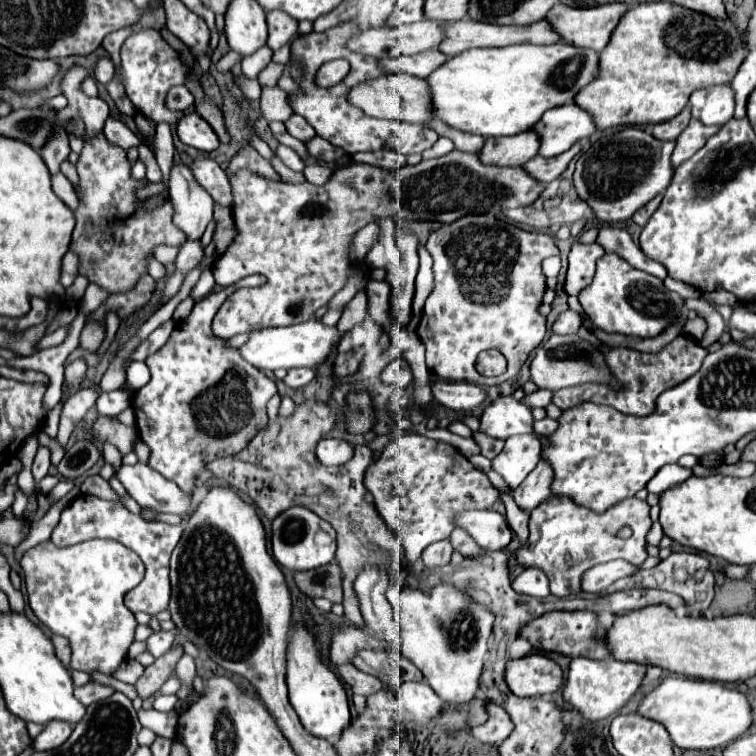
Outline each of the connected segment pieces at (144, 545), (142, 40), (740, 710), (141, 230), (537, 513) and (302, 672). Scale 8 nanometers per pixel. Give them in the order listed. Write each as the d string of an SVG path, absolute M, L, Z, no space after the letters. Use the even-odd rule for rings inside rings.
M77 496L73 502L65 506L61 512L61 520L55 526L51 540L57 546L69 546L69 544L79 544L91 538L109 538L117 540L123 546L131 548L139 558L143 560L147 572L145 578L141 580L139 586L135 586L131 592L125 594L125 606L131 612L145 612L155 616L161 610L167 610L169 604L169 556L173 548L177 546L179 538L183 534L183 526L171 526L171 524L151 524L145 522L139 514L129 512L123 504L95 498L95 496Z
M145 28L135 34L131 34L123 46L121 46L121 64L117 68L117 76L121 78L121 84L125 88L127 98L133 102L135 110L149 118L155 124L169 124L175 126L179 118L185 116L181 110L167 108L167 94L173 86L185 84L185 68L179 58L179 54L161 38L159 30Z
M665 678L657 690L649 692L639 710L645 718L661 722L675 746L683 750L713 750L725 748L741 738L753 722L751 704L739 690L729 690L719 682L689 680L689 678Z
M103 134L85 142L77 162L77 172L81 204L75 212L77 224L71 238L71 250L81 258L79 272L85 274L89 282L97 282L111 294L119 290L131 290L135 282L147 272L145 258L151 256L155 246L181 246L185 242L185 236L171 220L173 206L167 202L153 212L145 210L145 202L135 198L135 190L145 186L147 180L131 178L127 152L111 146Z
M547 498L529 514L529 538L515 552L517 562L527 566L537 566L543 570L551 582L551 594L557 598L569 598L579 594L581 574L597 564L623 558L631 564L641 564L647 558L645 534L651 528L649 504L639 498L627 498L619 502L605 514L595 514L583 506L577 506L569 498ZM625 526L631 528L629 538L619 538L617 532Z
M295 628L291 632L287 648L287 686L289 686L289 702L309 734L325 740L335 740L351 724L345 688L339 682L339 678L319 662L317 646L311 634L303 628Z

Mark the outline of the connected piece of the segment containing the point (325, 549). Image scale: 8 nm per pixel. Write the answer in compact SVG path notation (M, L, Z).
M293 506L285 512L281 512L273 520L273 558L279 566L299 572L299 570L313 570L319 566L325 566L335 558L335 530L329 522L321 520L315 512Z

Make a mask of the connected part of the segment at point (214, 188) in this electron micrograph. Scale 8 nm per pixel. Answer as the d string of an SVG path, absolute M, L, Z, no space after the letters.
M197 158L189 164L195 182L203 186L211 194L211 198L221 206L231 206L231 184L225 174L225 170L219 168L219 164L211 158Z

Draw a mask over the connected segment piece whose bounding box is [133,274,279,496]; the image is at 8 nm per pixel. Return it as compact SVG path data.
M255 274L239 280L237 284L211 292L203 300L199 300L193 308L193 312L181 320L173 334L169 336L167 344L161 346L155 354L147 356L145 364L151 370L151 382L137 390L133 398L133 410L135 410L135 420L137 420L137 432L139 438L149 446L151 458L149 464L163 474L167 480L175 482L185 494L193 496L195 490L195 480L197 474L215 458L221 456L233 456L241 452L253 438L255 434L265 428L267 424L267 402L279 392L277 384L263 376L255 366L245 362L237 350L227 350L223 348L223 342L211 334L211 320L221 308L221 304L229 298L231 292L239 288L255 288L263 286L267 278Z

